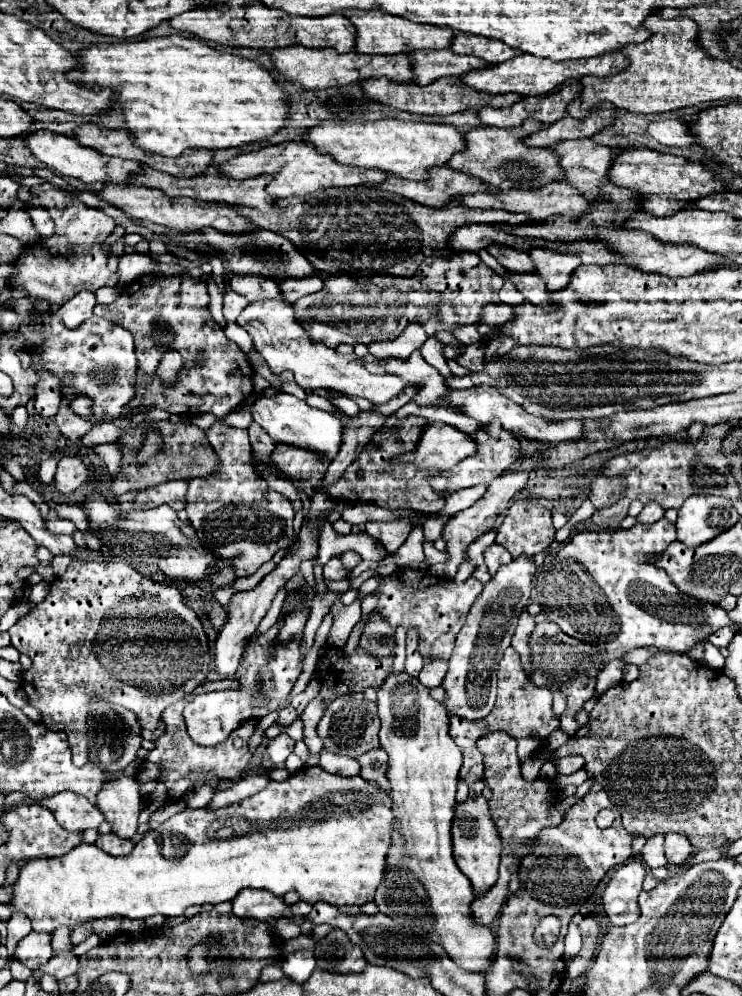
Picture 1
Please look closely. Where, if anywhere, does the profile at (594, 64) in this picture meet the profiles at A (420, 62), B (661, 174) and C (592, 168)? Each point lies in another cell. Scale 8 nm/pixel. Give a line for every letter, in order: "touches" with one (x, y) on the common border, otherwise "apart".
A: touches (473, 70)
B: apart
C: apart

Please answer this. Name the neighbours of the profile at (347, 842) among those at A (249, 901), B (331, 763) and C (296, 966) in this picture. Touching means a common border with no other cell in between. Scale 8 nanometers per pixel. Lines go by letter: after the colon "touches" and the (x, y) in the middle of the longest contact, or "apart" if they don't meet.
A: touches (259, 890)
B: touches (335, 773)
C: apart

